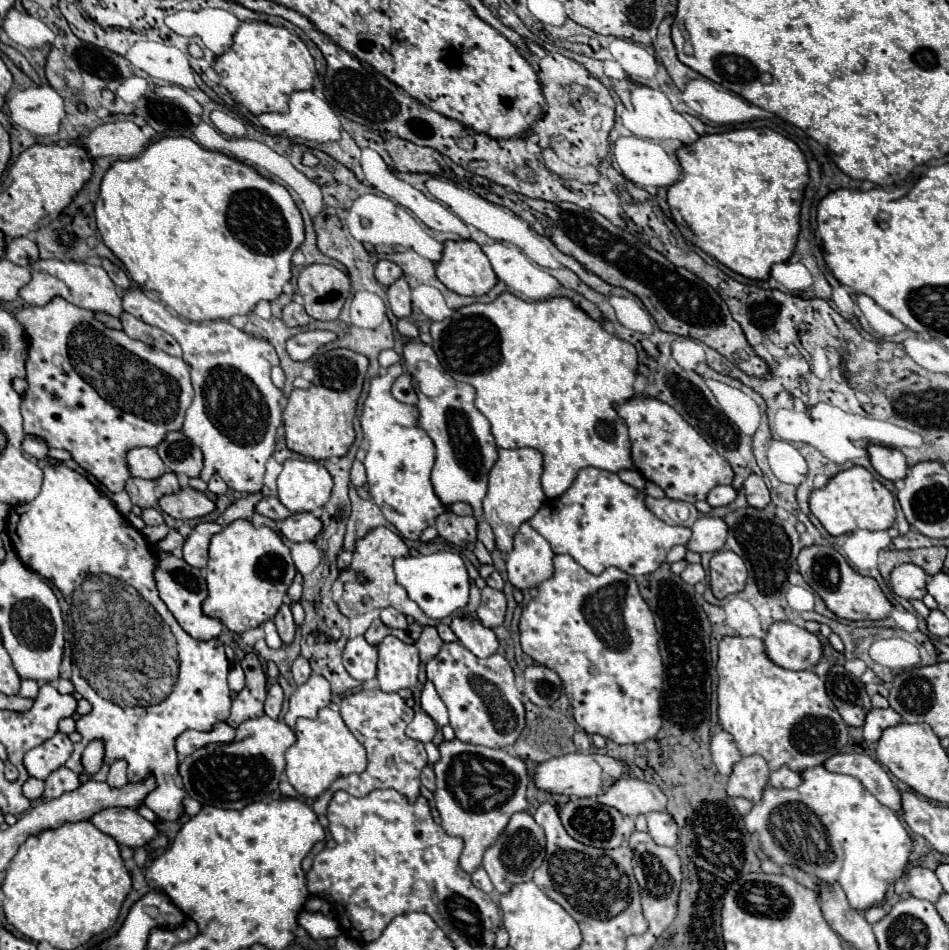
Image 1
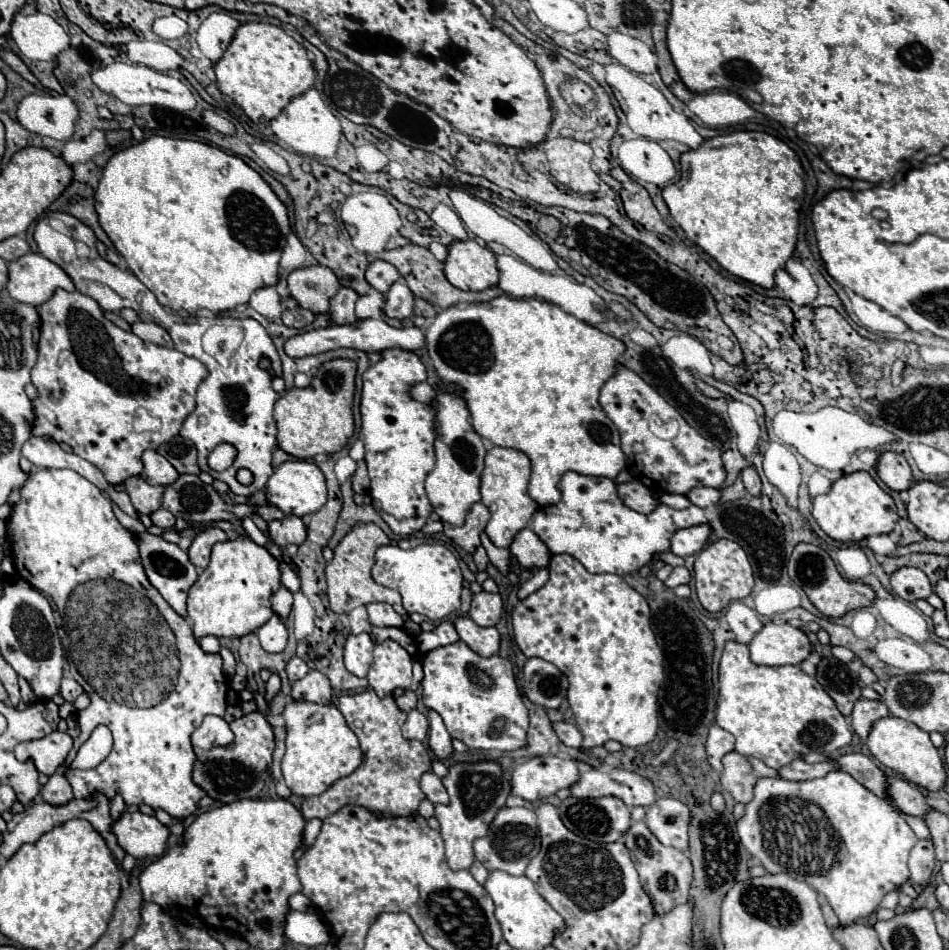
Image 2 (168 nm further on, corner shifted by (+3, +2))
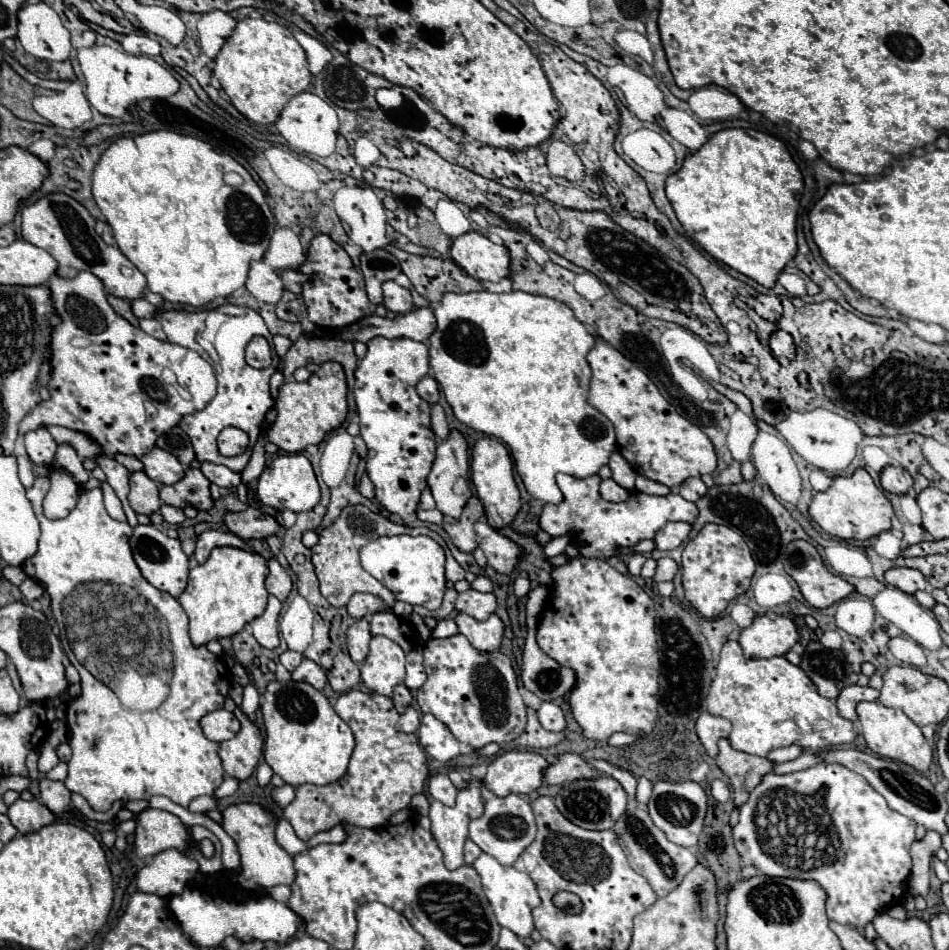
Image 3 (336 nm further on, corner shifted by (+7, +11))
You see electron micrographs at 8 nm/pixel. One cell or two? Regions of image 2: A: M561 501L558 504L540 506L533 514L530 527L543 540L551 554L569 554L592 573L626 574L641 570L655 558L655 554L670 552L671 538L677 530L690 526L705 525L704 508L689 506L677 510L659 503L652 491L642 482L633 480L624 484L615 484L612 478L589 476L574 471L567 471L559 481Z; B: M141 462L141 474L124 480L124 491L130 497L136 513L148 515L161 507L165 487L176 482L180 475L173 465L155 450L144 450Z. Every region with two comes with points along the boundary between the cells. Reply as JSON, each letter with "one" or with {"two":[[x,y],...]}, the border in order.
{"A":{"two":[[618,485],[617,495],[636,511],[649,513],[659,503]]},"B":{"two":[[139,476],[149,484],[160,484],[164,487]]}}

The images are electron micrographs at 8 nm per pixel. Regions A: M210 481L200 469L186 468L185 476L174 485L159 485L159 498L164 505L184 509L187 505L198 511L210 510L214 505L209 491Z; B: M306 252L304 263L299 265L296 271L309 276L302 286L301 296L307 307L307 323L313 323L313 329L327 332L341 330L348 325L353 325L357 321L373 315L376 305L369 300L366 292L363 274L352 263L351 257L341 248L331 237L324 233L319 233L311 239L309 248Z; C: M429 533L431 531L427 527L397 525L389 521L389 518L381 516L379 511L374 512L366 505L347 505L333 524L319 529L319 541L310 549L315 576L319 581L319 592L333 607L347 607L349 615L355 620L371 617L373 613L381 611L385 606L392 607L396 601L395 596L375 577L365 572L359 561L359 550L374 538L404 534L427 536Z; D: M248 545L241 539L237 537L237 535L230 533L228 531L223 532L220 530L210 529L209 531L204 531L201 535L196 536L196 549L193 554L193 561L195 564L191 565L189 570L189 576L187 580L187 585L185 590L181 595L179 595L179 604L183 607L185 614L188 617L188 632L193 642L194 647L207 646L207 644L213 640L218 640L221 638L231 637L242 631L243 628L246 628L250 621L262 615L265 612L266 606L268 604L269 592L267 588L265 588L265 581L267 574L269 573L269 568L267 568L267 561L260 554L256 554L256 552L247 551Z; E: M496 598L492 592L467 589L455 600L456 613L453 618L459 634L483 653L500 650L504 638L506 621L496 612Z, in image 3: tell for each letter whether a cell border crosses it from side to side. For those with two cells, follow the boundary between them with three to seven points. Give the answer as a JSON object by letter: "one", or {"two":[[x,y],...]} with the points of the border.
{"A":"one","B":"one","C":{"two":[[386,605],[375,594],[357,592],[348,601],[346,606]]},"D":{"two":[[246,550],[232,546],[216,547],[203,563],[195,564]]},"E":{"two":[[456,612],[465,612],[478,620],[484,620],[495,612]]}}

